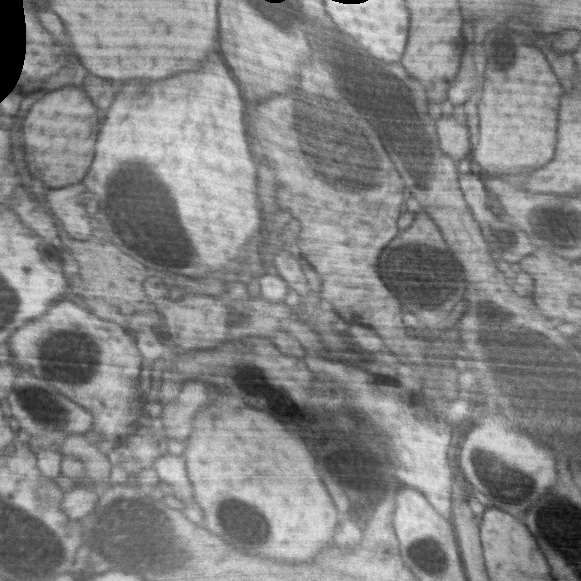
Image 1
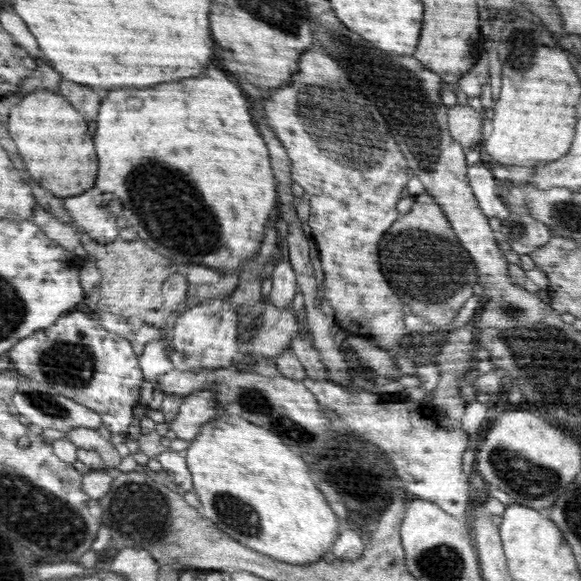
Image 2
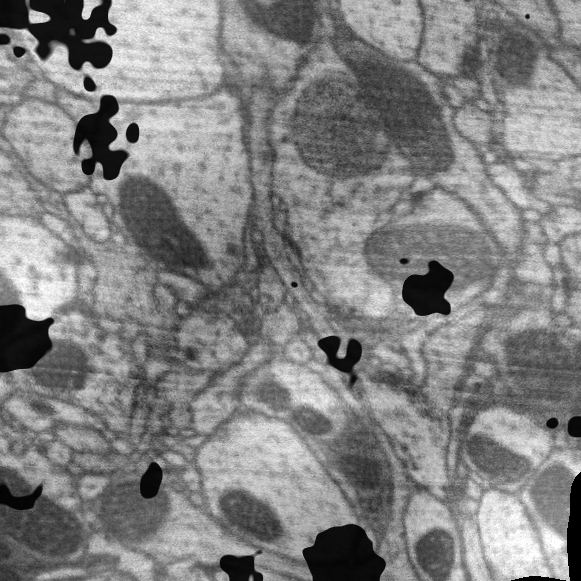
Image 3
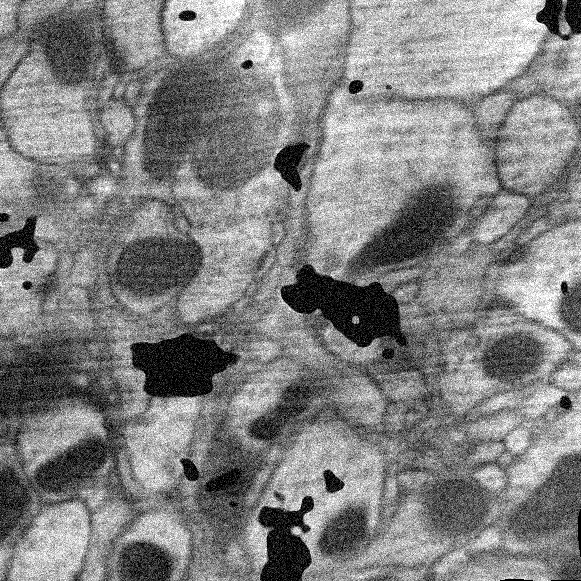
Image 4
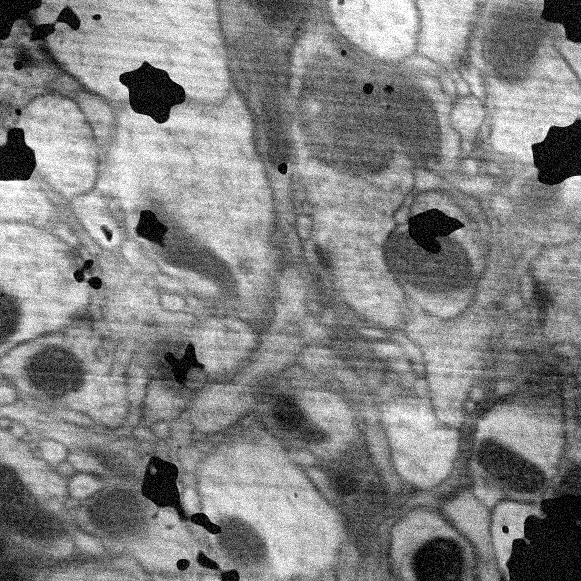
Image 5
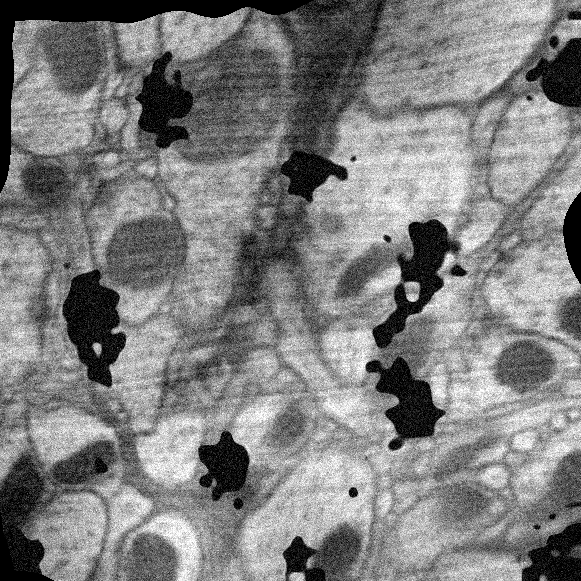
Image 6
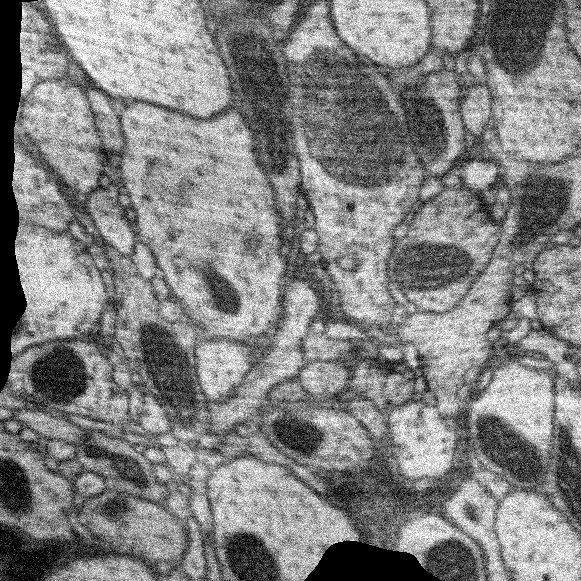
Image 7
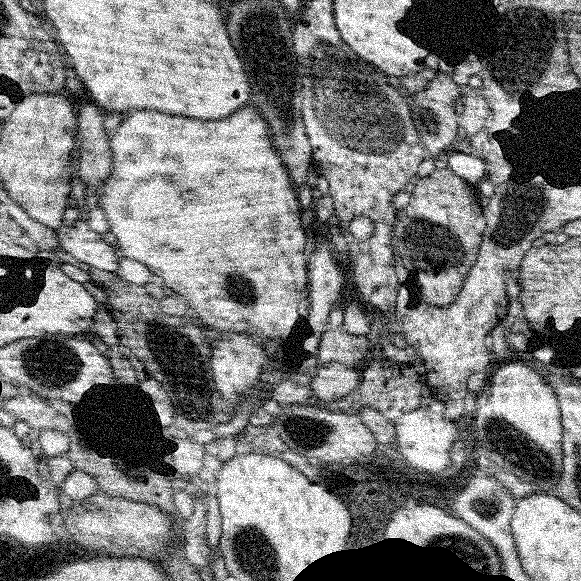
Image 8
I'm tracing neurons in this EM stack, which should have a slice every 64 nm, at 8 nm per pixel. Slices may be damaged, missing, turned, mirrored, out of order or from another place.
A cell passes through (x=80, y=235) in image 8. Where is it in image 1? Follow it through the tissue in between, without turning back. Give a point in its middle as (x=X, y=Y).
(x=70, y=202)

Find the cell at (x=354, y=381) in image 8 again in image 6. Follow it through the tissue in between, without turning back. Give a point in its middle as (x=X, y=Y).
(x=259, y=363)

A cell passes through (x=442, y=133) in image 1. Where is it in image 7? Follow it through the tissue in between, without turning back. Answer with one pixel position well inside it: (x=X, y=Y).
(x=476, y=110)

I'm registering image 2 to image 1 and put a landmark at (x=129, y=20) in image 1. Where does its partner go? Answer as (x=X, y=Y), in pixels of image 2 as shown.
(x=103, y=27)

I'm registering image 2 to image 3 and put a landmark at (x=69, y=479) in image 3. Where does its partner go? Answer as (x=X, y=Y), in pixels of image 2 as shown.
(x=73, y=475)

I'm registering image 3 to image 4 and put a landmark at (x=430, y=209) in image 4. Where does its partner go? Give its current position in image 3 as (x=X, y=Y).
(x=147, y=207)

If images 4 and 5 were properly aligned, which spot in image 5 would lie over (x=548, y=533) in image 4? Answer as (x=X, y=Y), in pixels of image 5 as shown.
(x=28, y=540)

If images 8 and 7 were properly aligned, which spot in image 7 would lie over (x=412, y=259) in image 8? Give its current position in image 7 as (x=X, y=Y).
(x=407, y=281)

